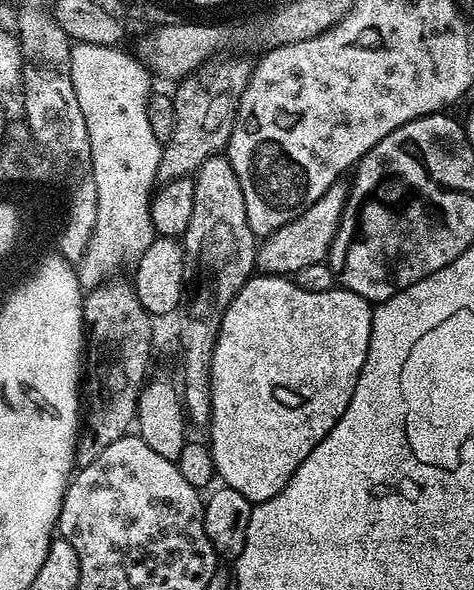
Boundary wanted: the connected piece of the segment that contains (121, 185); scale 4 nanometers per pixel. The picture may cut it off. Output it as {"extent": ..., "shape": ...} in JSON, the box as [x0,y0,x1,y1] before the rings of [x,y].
{"extent":[78,45,162,287],"shape":[[[110,45],[92,49],[92,85],[84,89],[92,97],[78,97],[86,131],[90,131],[92,174],[98,195],[94,231],[86,255],[78,265],[80,284],[84,287],[107,282],[115,269],[142,256],[157,236],[148,210],[162,152],[162,145],[154,137],[147,119],[148,98],[154,92],[153,78],[133,54],[132,58],[122,50]]]}

